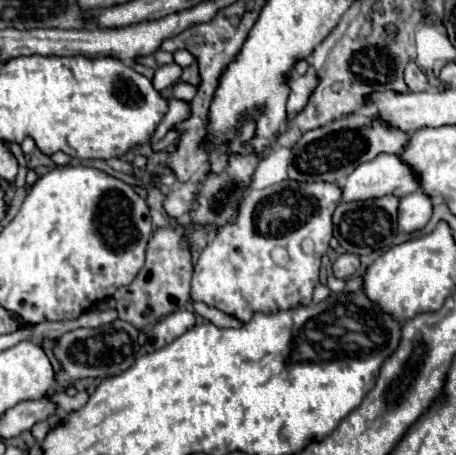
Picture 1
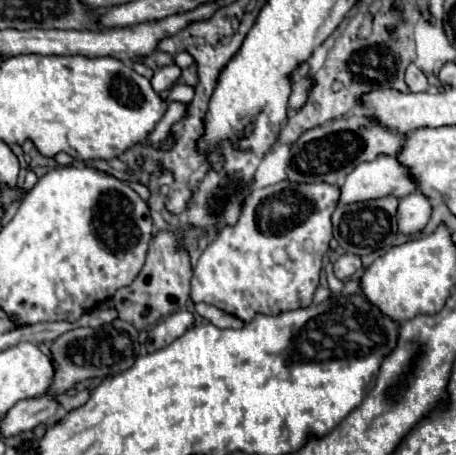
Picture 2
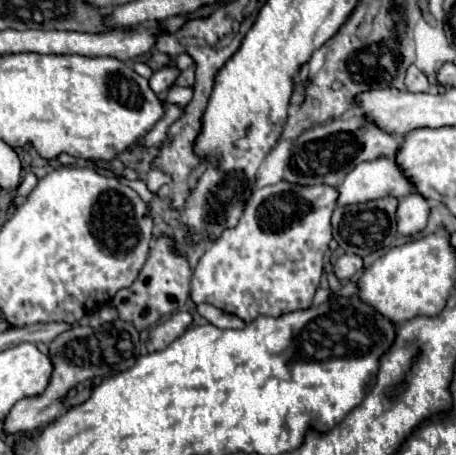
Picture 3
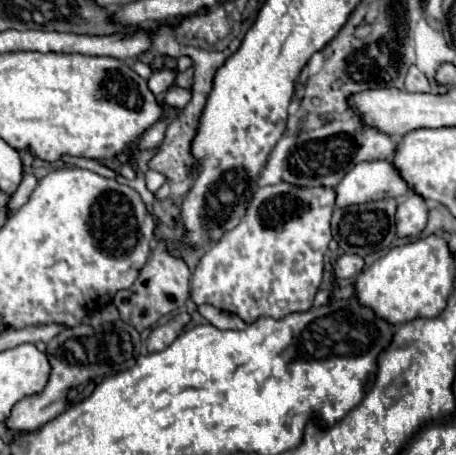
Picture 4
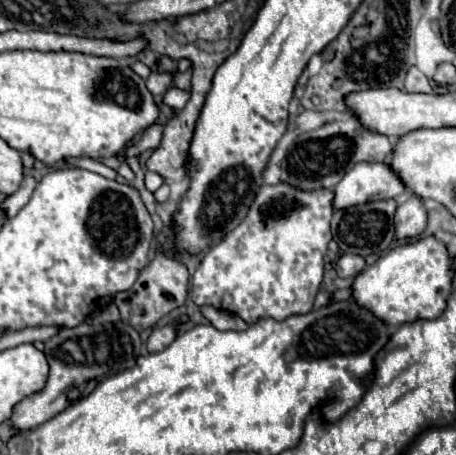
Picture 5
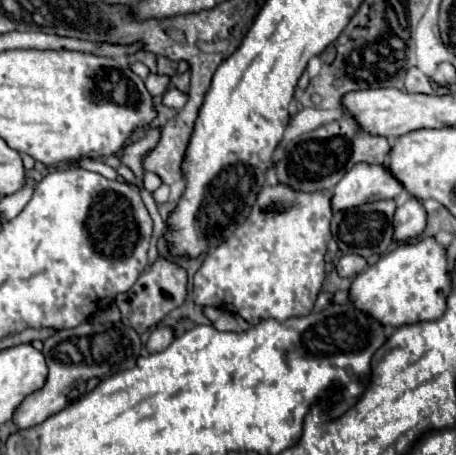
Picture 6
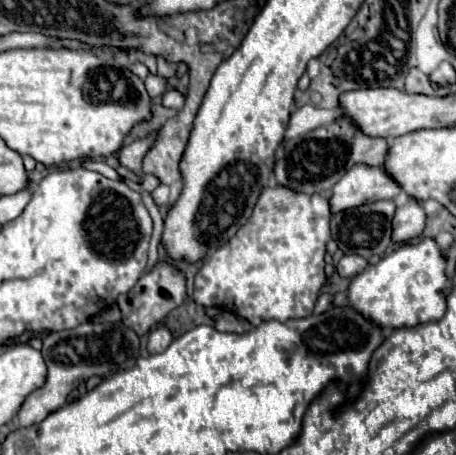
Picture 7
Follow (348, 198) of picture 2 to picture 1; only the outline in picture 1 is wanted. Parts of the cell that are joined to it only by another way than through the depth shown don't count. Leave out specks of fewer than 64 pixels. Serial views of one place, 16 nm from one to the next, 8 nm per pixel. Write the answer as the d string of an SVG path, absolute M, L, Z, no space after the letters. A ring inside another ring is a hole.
M380 154L360 164L346 180L342 200L368 200L380 196L406 196L412 190L416 172L398 154Z

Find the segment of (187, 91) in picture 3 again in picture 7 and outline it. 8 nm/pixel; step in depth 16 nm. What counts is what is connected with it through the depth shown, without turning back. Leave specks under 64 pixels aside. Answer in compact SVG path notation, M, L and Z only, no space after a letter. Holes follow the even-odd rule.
M168 90L166 94L162 96L162 105L166 108L174 108L174 110L180 110L184 106L184 100L186 96L180 94L178 90Z

